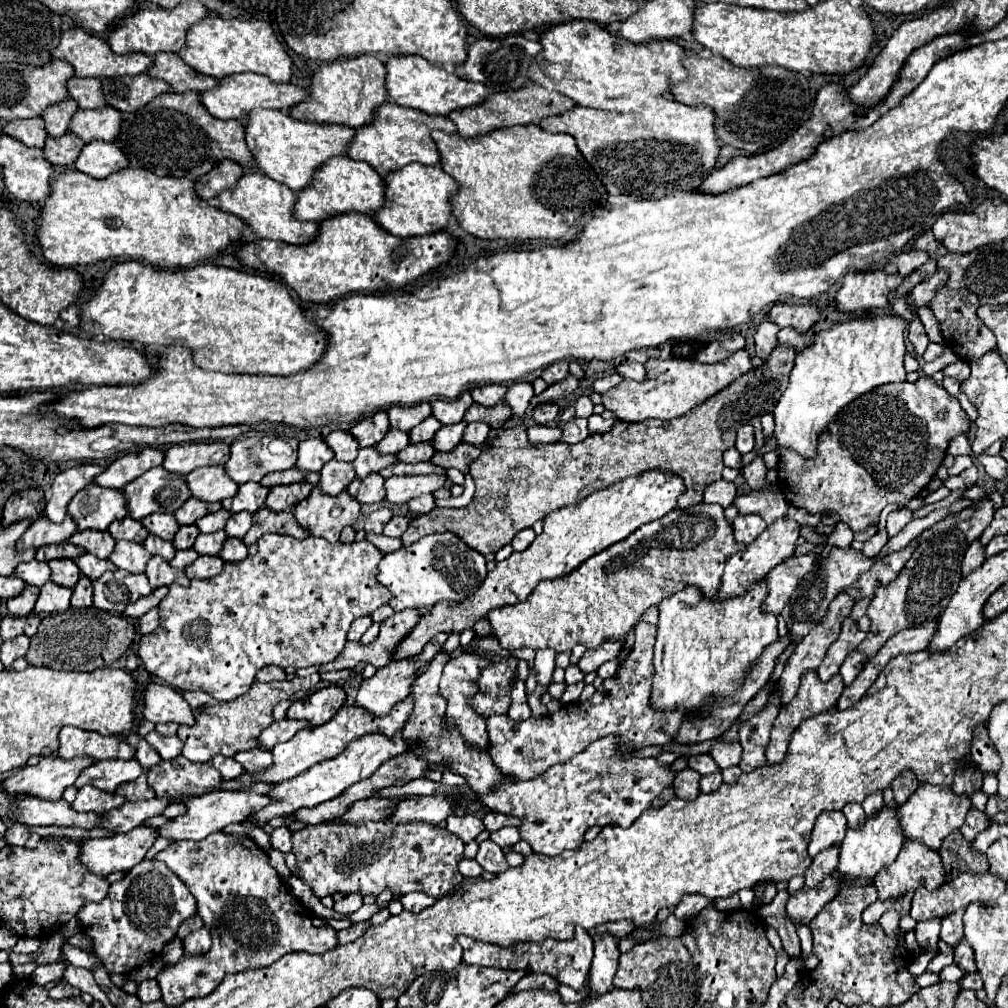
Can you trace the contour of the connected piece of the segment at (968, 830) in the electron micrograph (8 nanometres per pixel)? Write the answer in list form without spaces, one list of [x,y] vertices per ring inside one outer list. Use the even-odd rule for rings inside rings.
[[[970,809],[968,811],[968,815],[966,815],[966,821],[964,821],[964,825],[960,827],[960,833],[964,835],[964,839],[966,841],[974,841],[974,837],[978,837],[980,835],[980,831],[982,829],[986,829],[990,823],[988,823],[988,819],[986,819],[986,815],[982,813],[982,811],[978,811],[978,809]]]

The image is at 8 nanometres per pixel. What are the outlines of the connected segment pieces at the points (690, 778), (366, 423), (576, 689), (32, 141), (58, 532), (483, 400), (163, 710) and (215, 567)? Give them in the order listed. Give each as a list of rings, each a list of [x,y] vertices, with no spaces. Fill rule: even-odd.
[[[694,769],[678,771],[674,785],[672,785],[676,791],[676,797],[686,799],[686,801],[694,801],[700,795],[700,777],[702,775],[698,775]]]
[[[380,411],[376,415],[370,415],[362,421],[358,421],[350,433],[356,437],[360,447],[374,447],[386,433],[388,433],[390,425],[388,425],[388,415],[386,411]]]
[[[580,681],[580,683],[576,683],[576,685],[566,685],[566,691],[564,691],[560,703],[562,703],[562,705],[568,705],[568,703],[578,701],[582,689],[584,689],[584,681]]]
[[[42,117],[10,121],[10,123],[4,125],[4,133],[18,139],[18,141],[22,141],[28,147],[38,147],[38,149],[42,149],[46,139],[48,139]]]
[[[46,517],[42,519],[36,519],[28,529],[26,533],[22,535],[22,547],[28,549],[28,547],[34,547],[34,549],[40,549],[42,545],[52,545],[52,543],[64,543],[70,539],[70,535],[76,533],[76,523],[74,519],[66,517],[60,525],[48,521]]]
[[[480,385],[472,389],[472,397],[476,403],[490,407],[490,401],[502,401],[506,395],[506,385]]]
[[[150,683],[144,691],[144,699],[146,705],[142,715],[152,723],[170,723],[170,721],[178,725],[194,723],[194,711],[186,703],[186,699],[182,699],[182,695],[168,685]]]
[[[202,555],[190,567],[186,567],[184,573],[188,579],[212,579],[222,573],[222,565],[224,565],[224,561],[218,555],[216,557]]]

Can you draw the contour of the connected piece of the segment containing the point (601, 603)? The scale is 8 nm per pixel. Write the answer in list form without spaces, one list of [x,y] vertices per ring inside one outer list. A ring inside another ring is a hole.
[[[698,503],[692,509],[674,509],[662,519],[638,527],[626,539],[590,557],[570,575],[554,581],[542,581],[524,603],[506,605],[490,611],[488,621],[494,629],[496,639],[500,641],[500,647],[508,651],[516,651],[522,647],[530,647],[534,651],[538,651],[540,647],[554,647],[556,653],[572,651],[576,645],[596,649],[610,639],[624,641],[646,609],[658,605],[662,599],[668,599],[670,595],[686,589],[688,585],[698,585],[702,597],[716,597],[726,559],[742,551],[742,545],[736,543],[732,525],[726,521],[722,511],[724,509],[720,505],[706,503]]]

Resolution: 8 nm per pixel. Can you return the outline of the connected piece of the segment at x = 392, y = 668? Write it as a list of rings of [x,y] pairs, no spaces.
[[[436,635],[436,637],[434,637],[434,639],[432,639],[432,641],[430,641],[424,649],[422,649],[422,653],[420,653],[420,655],[416,655],[414,659],[390,661],[386,667],[378,669],[374,677],[370,677],[370,679],[362,681],[360,691],[358,691],[358,697],[356,697],[356,705],[358,705],[358,707],[362,707],[362,709],[366,709],[368,713],[378,715],[378,717],[388,715],[388,713],[390,713],[390,709],[392,709],[394,705],[398,705],[402,699],[406,699],[406,697],[410,695],[410,687],[412,687],[414,679],[416,679],[422,671],[426,671],[426,667],[428,667],[428,663],[432,661],[432,657],[440,651],[440,647],[442,647],[444,639],[446,639],[446,635]]]

